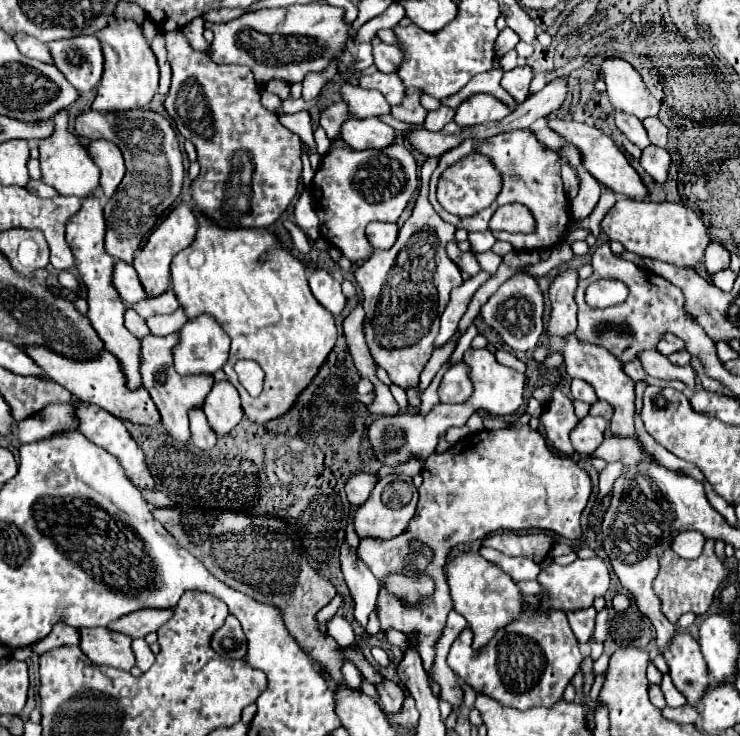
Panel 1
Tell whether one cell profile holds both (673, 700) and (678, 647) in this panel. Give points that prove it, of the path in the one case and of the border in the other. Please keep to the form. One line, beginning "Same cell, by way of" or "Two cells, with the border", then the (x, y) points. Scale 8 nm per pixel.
Two cells, with the border (669, 672), (670, 677), (674, 682), (674, 685), (686, 696), (687, 702)

